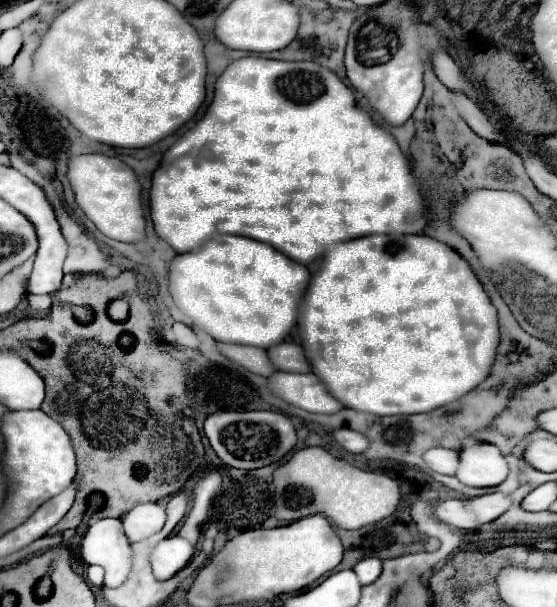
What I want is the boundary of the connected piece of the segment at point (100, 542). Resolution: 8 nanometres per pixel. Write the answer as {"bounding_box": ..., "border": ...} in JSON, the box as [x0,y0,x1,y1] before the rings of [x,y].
{"bounding_box":[80,518,134,588],"border":[[[104,518],[92,524],[84,534],[80,552],[86,564],[98,564],[106,570],[104,586],[108,588],[122,586],[130,576],[134,550],[120,520]]]}

